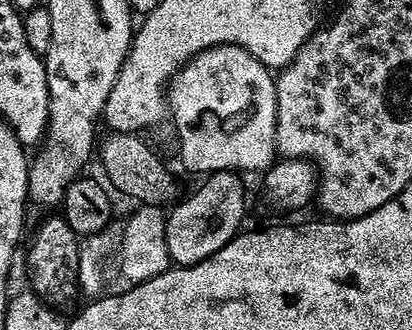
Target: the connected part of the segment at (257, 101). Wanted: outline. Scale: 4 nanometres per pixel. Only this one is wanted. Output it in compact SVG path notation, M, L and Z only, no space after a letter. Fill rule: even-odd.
M232 43L210 47L200 55L194 55L186 66L171 78L165 91L169 108L169 119L175 122L179 134L179 155L191 171L245 171L266 172L276 162L275 126L277 125L277 93L275 75L257 61L245 49Z

